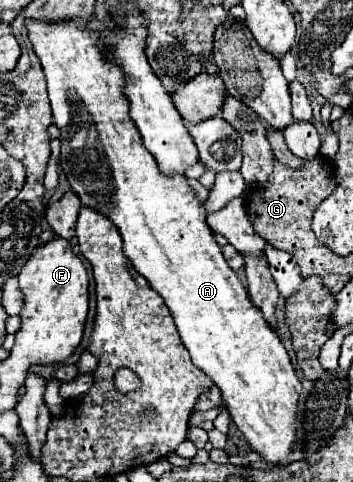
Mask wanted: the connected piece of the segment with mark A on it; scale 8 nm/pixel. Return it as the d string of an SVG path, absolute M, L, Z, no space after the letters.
M28 21L26 23L28 27L28 37L30 37L30 43L34 47L34 53L38 55L40 63L42 63L42 69L44 69L44 75L48 79L48 97L50 97L50 105L52 105L52 115L54 115L54 125L60 129L60 143L62 143L62 151L60 151L60 165L66 173L66 179L70 183L70 187L74 189L74 193L78 193L80 201L84 207L90 207L94 211L98 211L100 215L108 217L120 231L122 239L124 239L124 255L130 259L132 267L144 277L148 279L148 285L164 299L166 307L170 309L172 317L174 317L174 323L176 323L176 329L180 333L180 341L182 345L188 349L190 357L192 357L192 363L196 363L196 367L200 367L214 383L216 387L220 389L222 393L222 399L226 403L226 409L230 411L232 415L232 421L236 423L236 427L244 433L246 441L252 445L252 449L264 457L268 463L278 463L282 461L284 457L288 457L292 453L292 443L294 443L294 423L296 423L296 403L298 403L298 395L302 391L302 385L296 377L296 371L290 363L290 357L282 345L282 341L278 339L278 335L272 331L272 327L266 323L266 319L262 317L260 309L256 309L242 285L242 281L238 279L238 275L228 267L224 255L222 255L222 249L220 245L216 243L214 239L214 233L210 231L210 227L206 225L206 209L204 209L204 203L200 199L196 199L196 193L192 193L190 185L186 183L186 177L180 177L178 173L172 173L172 177L164 177L164 173L160 173L158 165L156 165L156 159L152 157L152 153L148 153L142 145L142 137L136 129L136 125L132 123L130 115L128 115L128 99L124 95L124 75L122 75L122 69L118 69L114 63L110 63L106 59L106 53L102 51L98 35L86 27L86 29L78 29L74 25L74 21L68 21L68 23L60 23L60 25L52 25L52 23L44 23L44 21Z

